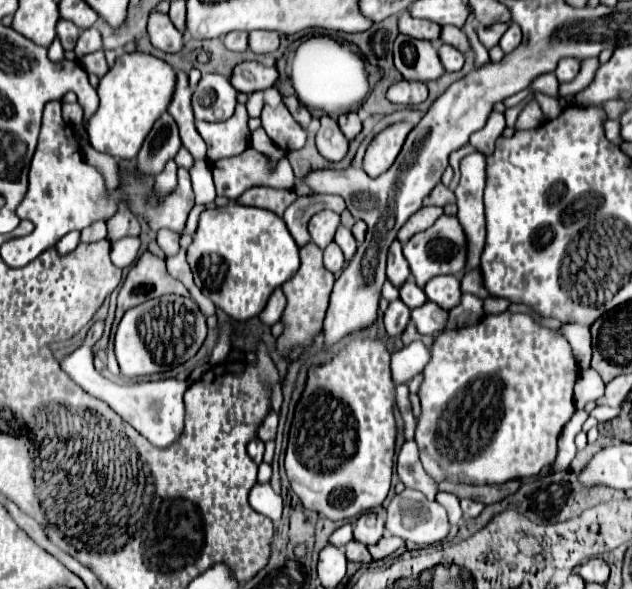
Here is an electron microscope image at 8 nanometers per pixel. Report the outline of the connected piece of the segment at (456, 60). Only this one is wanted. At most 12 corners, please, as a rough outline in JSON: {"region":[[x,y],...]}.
{"region":[[446,43],[438,55],[446,71],[460,71],[464,55]]}

